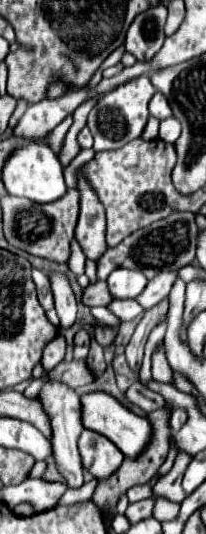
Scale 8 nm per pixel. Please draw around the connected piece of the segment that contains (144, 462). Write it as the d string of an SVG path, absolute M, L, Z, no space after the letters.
M165 402L163 408L149 412L147 418L151 420L151 426L153 426L151 442L145 446L145 450L139 454L139 458L125 458L123 464L121 464L109 478L103 478L103 480L97 482L97 488L95 488L95 494L93 494L93 502L101 508L101 512L115 510L115 502L119 500L119 496L123 496L123 494L125 494L131 486L135 486L135 484L145 484L145 482L149 482L149 480L155 476L155 472L159 470L159 466L165 462L167 452L169 452L169 438L171 438L169 416L171 416L171 404L169 404L169 402Z

